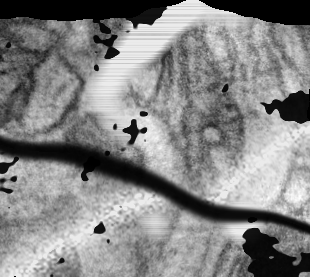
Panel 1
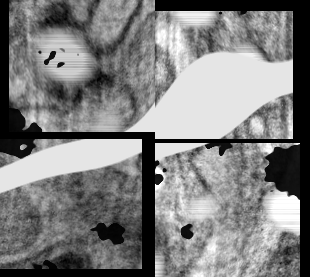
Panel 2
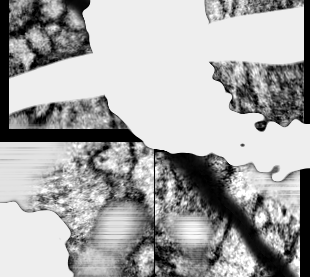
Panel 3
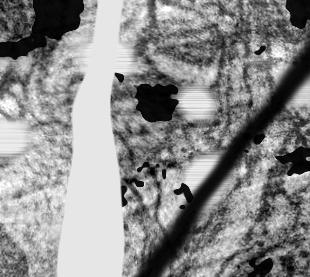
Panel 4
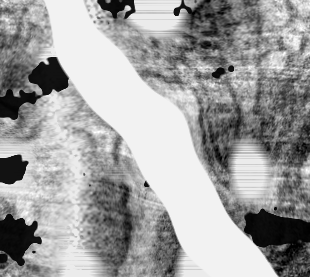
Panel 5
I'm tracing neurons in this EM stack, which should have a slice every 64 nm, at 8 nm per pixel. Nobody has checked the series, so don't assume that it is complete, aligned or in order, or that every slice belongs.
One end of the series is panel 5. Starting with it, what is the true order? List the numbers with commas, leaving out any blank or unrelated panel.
5, 4, 3, 2, 1

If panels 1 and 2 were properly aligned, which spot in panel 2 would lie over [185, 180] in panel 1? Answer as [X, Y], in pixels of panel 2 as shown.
[239, 162]

